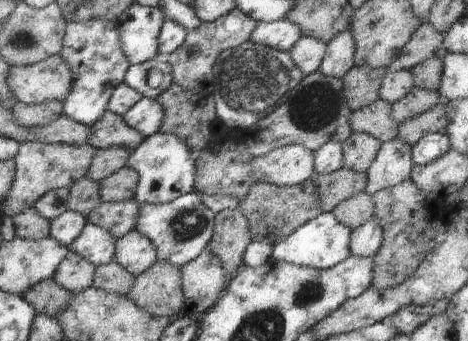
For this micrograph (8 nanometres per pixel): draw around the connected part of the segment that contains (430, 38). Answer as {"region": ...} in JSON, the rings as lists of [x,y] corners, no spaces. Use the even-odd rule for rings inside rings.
{"region":[[[429,21],[421,23],[406,43],[402,53],[387,67],[388,72],[409,70],[429,59],[443,59],[448,49],[443,42],[445,34],[436,31]]]}

